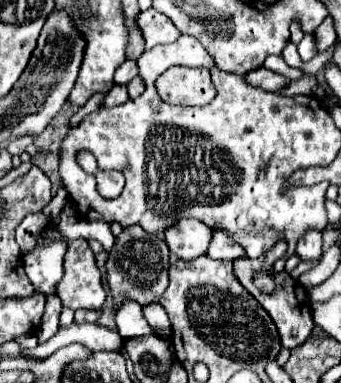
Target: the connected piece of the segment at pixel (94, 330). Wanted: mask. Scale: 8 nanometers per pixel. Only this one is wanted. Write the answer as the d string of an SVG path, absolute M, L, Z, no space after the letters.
M72 324L70 328L60 328L44 344L38 344L33 349L22 349L22 354L46 358L54 350L68 346L72 342L80 342L94 352L98 352L98 350L120 350L122 336L114 330L110 330L106 326L98 326L98 324Z

